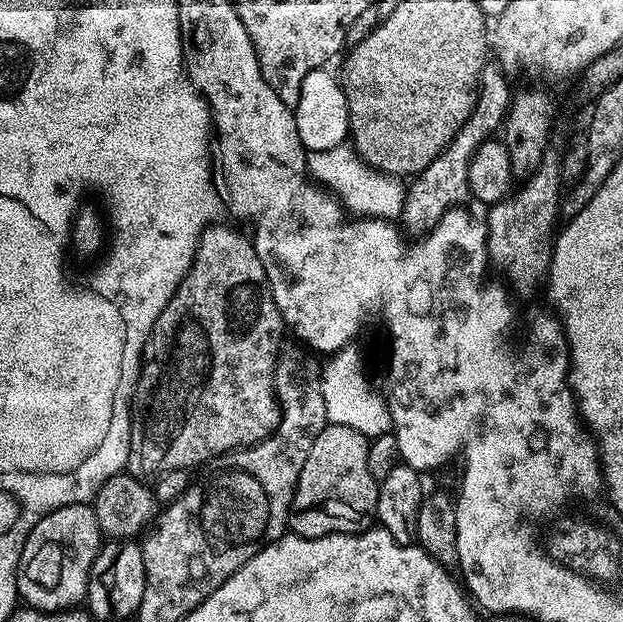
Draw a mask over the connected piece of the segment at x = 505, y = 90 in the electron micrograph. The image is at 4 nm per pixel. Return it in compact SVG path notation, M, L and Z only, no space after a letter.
M486 61L480 72L478 99L472 116L468 116L460 132L456 132L456 136L444 147L440 156L436 156L436 160L432 160L428 168L413 175L411 182L414 183L405 187L406 199L401 221L407 222L414 230L422 230L418 232L428 232L449 210L461 207L465 203L462 201L471 197L470 161L472 156L478 151L479 146L483 146L485 142L491 141L497 135L494 134L497 130L499 133L503 129L506 113L510 111L512 89L510 90L510 82L502 71L503 63L498 62Z

